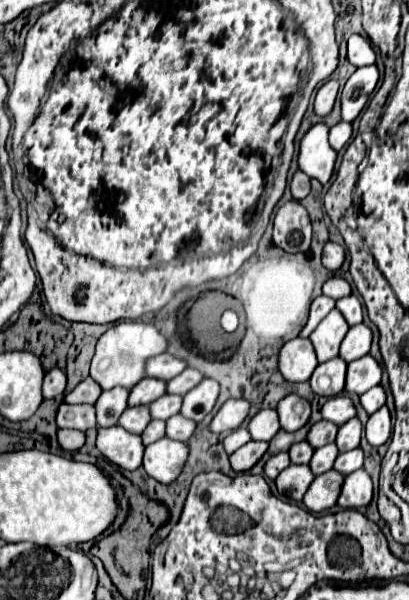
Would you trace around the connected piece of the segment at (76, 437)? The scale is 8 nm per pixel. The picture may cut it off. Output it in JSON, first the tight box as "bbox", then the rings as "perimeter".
{"bbox":[58,429,86,451],"perimeter":[[[58,429],[58,443],[66,451],[78,451],[86,443],[86,433],[74,429]]]}

